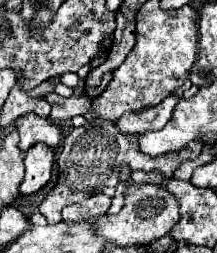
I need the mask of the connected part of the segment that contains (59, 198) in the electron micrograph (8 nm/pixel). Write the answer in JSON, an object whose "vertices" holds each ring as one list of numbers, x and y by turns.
{"vertices":[[99,119,83,127,75,127,63,139,57,157,57,183,45,195,39,211,47,217,49,225,55,225,59,223,61,209,65,205,101,193,105,187,115,187,119,183,119,173,123,165,127,165,131,171,161,171,163,179,169,179,183,161,197,159,201,155,201,147,201,139,195,139,187,143,183,151,173,151,171,155,159,155,159,159,151,159,151,155,143,155,143,151,139,151,139,133,121,133,113,121]]}

